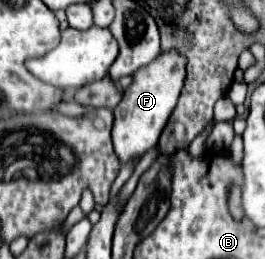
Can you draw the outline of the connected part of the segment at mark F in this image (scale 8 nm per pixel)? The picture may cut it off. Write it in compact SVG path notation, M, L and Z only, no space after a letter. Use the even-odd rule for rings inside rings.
M162 51L152 63L134 71L130 87L124 89L122 101L114 109L116 119L112 129L112 141L114 151L122 163L126 163L134 155L142 157L146 151L156 147L164 123L168 121L168 115L176 107L176 101L184 87L184 75L186 59L178 51Z

